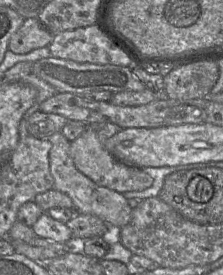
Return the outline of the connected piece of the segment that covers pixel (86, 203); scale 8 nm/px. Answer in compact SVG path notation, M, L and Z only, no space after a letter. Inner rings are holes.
M61 131L50 136L49 141L51 142L49 165L54 180L53 189L67 194L73 201L73 208L77 213L95 215L105 221L113 231L122 228L129 221L132 212L132 208L123 194L97 185L76 168L70 154L71 142Z

